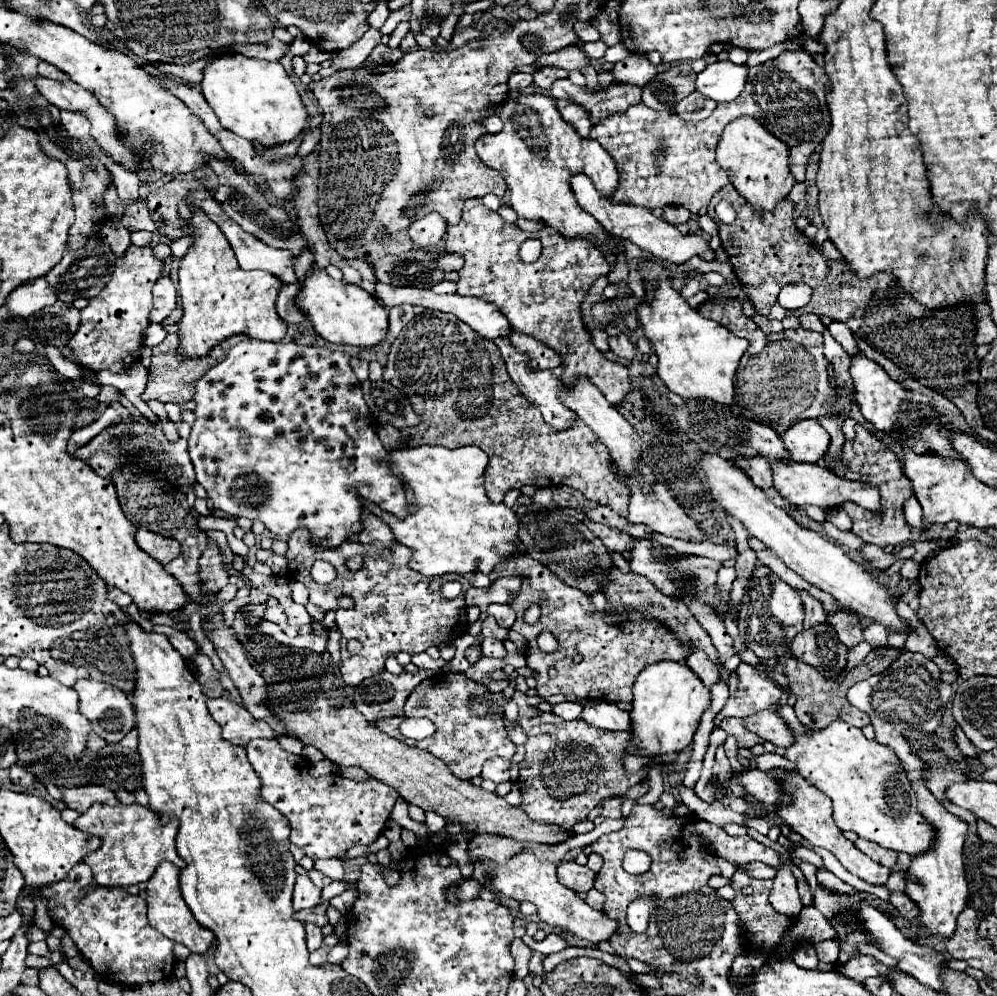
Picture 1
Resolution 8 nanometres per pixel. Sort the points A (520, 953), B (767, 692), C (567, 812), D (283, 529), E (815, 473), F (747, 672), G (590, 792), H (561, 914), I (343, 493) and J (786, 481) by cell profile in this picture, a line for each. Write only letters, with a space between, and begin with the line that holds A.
A
B F
C G
D I
E J
H

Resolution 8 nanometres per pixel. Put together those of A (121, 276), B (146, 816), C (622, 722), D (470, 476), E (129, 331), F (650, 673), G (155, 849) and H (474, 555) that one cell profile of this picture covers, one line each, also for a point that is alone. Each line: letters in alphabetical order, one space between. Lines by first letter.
A E
B G
C
D H
F

